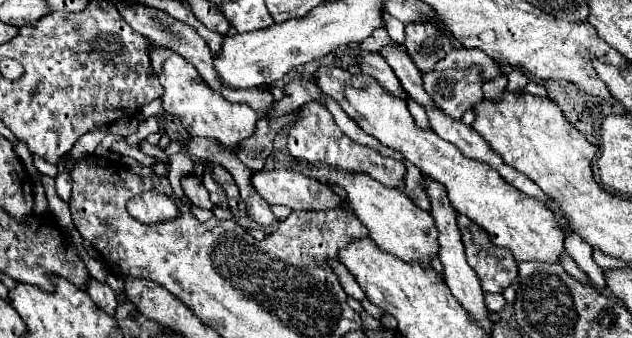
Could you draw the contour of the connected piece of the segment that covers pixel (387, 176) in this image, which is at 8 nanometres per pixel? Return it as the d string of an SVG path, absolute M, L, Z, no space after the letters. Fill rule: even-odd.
M308 102L302 106L300 118L294 122L294 128L290 128L288 150L294 158L304 158L312 164L324 164L334 170L344 170L344 174L348 174L348 172L368 174L388 188L394 188L394 190L404 188L404 176L406 176L404 162L386 158L386 156L378 154L376 150L372 150L368 146L360 146L354 140L350 140L346 134L342 134L342 130L336 126L332 114L328 112L328 108L320 102Z

